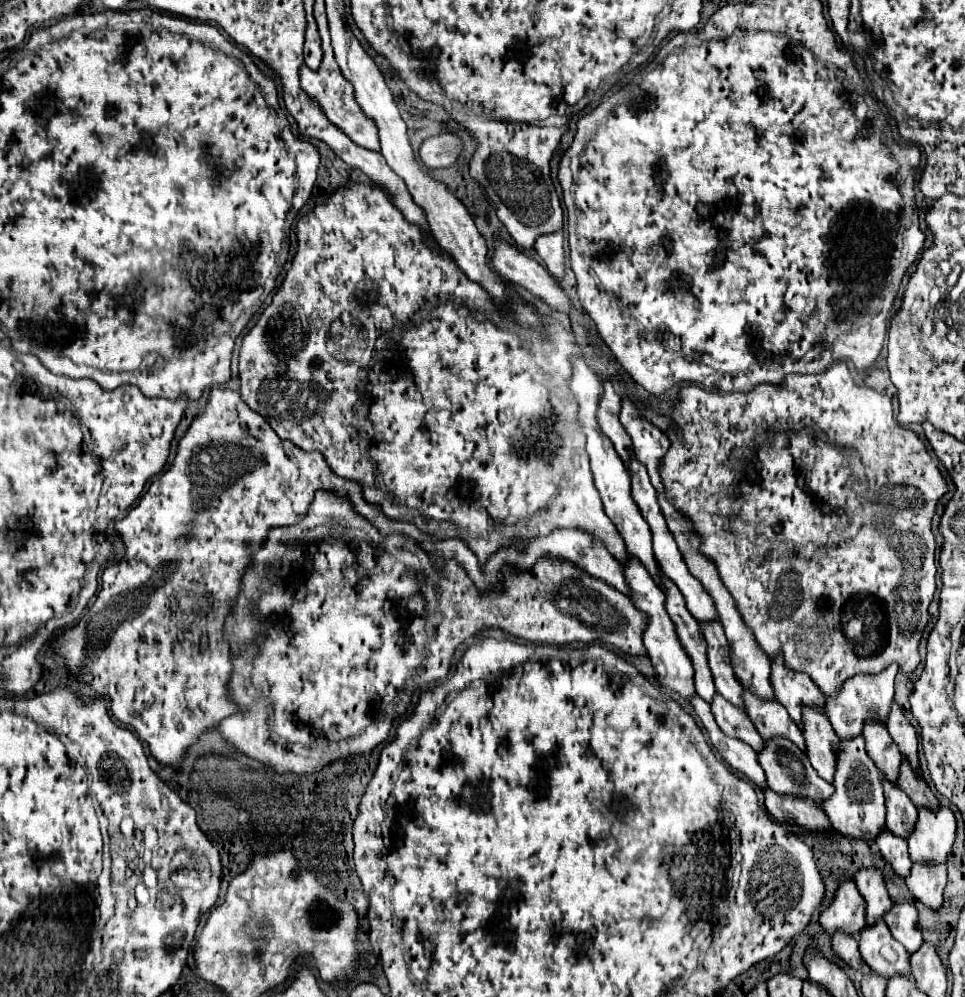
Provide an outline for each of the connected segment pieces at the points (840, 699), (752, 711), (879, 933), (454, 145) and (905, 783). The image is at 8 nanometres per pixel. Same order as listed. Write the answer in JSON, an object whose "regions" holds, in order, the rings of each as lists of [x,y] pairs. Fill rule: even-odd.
{"regions":[[[[889,665],[887,669],[883,669],[883,673],[877,673],[877,675],[855,675],[843,683],[843,689],[839,689],[835,697],[827,697],[827,717],[841,739],[859,735],[863,729],[863,721],[871,717],[871,711],[881,721],[887,719],[887,713],[893,701],[895,675],[897,675],[897,665]]],[[[747,687],[743,689],[743,703],[747,705],[747,715],[763,739],[781,735],[805,751],[801,729],[795,725],[795,721],[791,721],[791,717],[787,717],[787,709],[783,709],[783,705],[777,701],[763,701],[755,697]]],[[[885,921],[871,925],[871,929],[865,927],[863,933],[859,933],[859,951],[865,963],[887,979],[895,973],[909,975],[909,953],[891,937]]],[[[445,133],[437,137],[429,137],[421,149],[419,157],[427,167],[449,167],[455,165],[463,151],[463,143],[457,135]]],[[[901,761],[901,767],[899,767],[899,787],[911,797],[911,801],[917,807],[931,807],[931,809],[935,809],[939,805],[939,801],[935,799],[933,791],[925,783],[923,775],[915,779],[915,769],[911,769],[907,765],[907,761]]]]}

